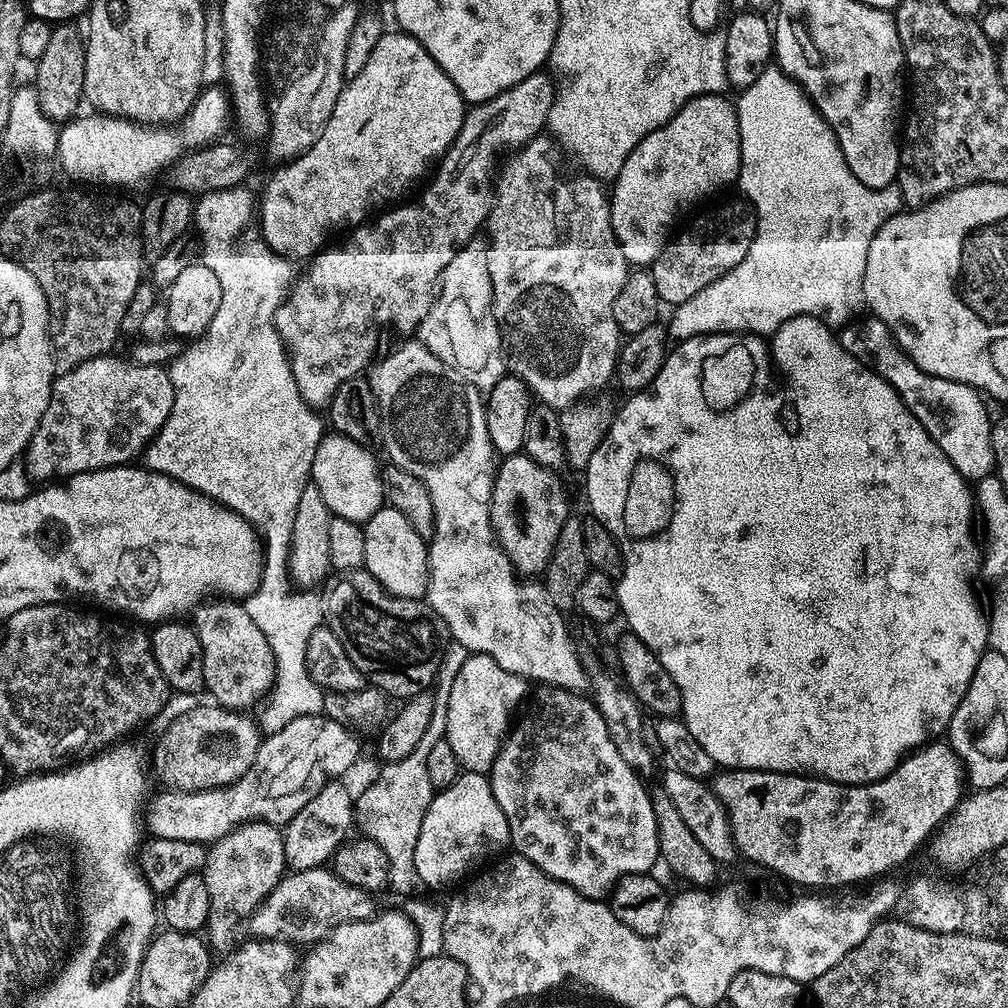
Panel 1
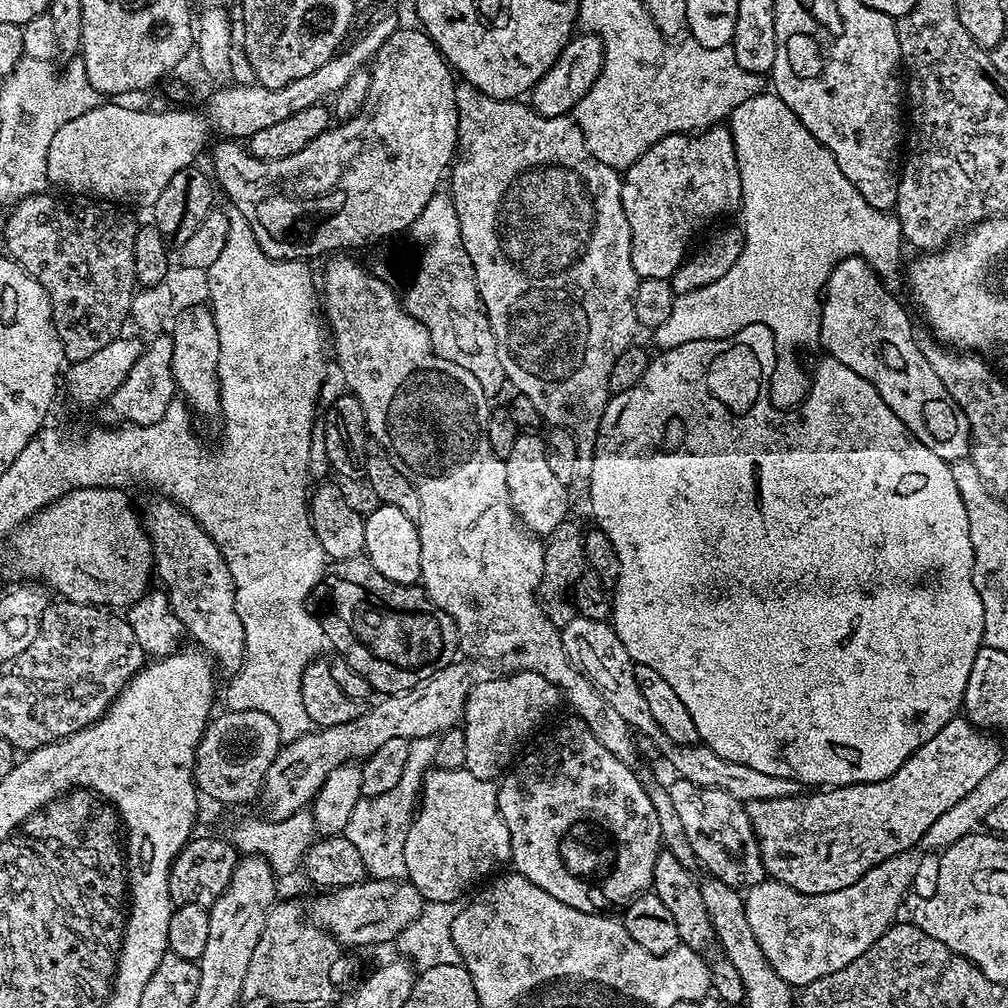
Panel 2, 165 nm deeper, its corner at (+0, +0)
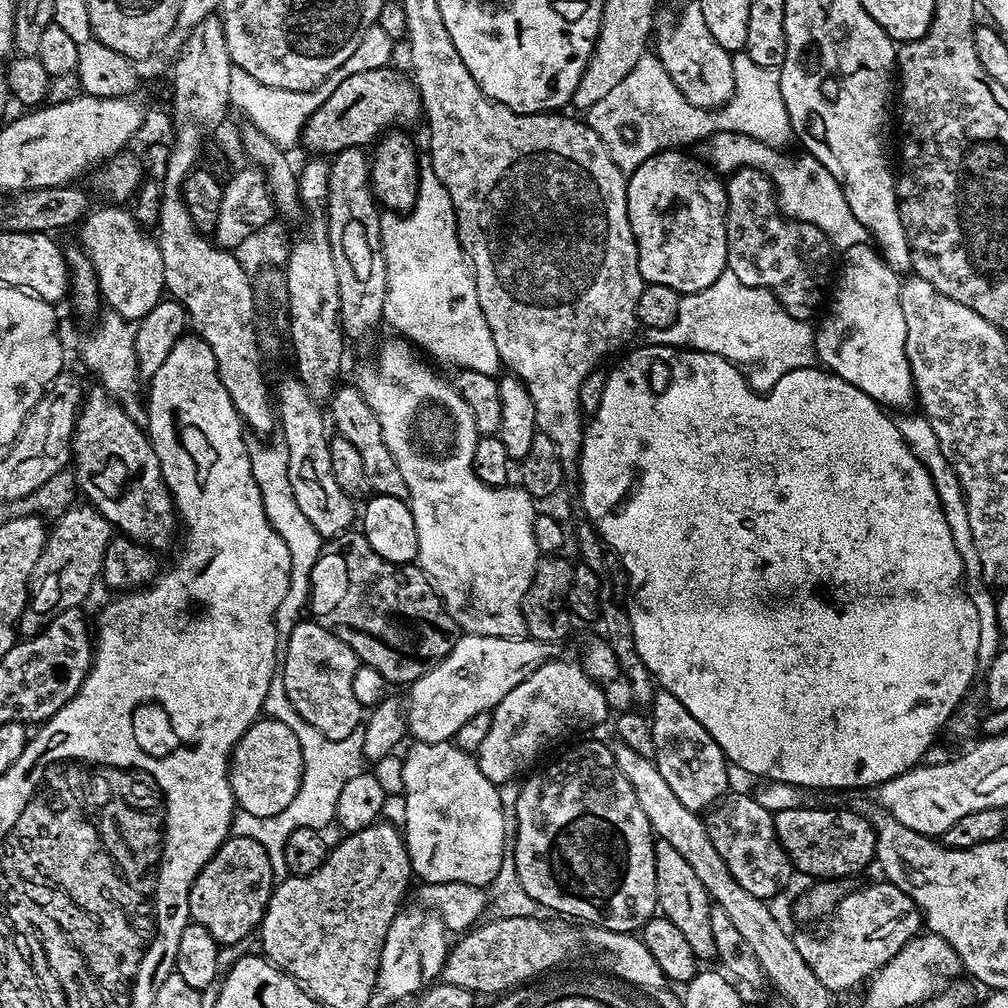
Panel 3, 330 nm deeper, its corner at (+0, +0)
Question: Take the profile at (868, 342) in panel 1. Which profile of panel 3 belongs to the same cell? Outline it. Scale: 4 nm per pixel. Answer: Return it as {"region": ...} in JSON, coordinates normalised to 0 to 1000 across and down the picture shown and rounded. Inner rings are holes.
{"region":[[[864,241],[848,242],[836,247],[835,254],[837,267],[834,270],[832,267],[828,275],[827,285],[823,290],[823,301],[820,303],[821,311],[818,312],[813,325],[812,321],[808,329],[810,356],[820,368],[843,379],[843,383],[851,383],[855,391],[867,395],[870,401],[882,406],[897,405],[901,400],[906,400],[907,386],[903,359],[900,358],[899,318],[895,313],[892,299],[894,275],[873,255],[872,249]]]}

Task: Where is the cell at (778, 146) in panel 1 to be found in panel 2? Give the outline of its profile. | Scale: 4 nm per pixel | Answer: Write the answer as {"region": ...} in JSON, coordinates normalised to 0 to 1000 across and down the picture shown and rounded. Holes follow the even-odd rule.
{"region":[[[755,90],[753,93],[744,96],[740,101],[736,101],[736,105],[729,107],[724,116],[724,130],[732,157],[732,169],[736,177],[736,192],[734,193],[734,205],[732,207],[733,213],[738,213],[738,222],[736,221],[738,247],[736,252],[732,252],[732,260],[728,260],[728,264],[724,264],[724,268],[720,268],[720,272],[716,272],[716,276],[712,276],[712,280],[704,280],[704,284],[696,284],[696,288],[688,288],[685,292],[672,294],[669,300],[669,308],[665,308],[665,315],[661,315],[661,319],[657,319],[657,323],[649,326],[649,333],[655,340],[654,344],[660,346],[677,343],[677,339],[685,339],[686,337],[715,337],[721,333],[727,333],[732,327],[737,325],[746,327],[749,326],[749,321],[755,321],[756,324],[763,325],[766,328],[766,337],[770,340],[771,355],[776,360],[782,361],[783,373],[770,373],[767,377],[764,377],[764,392],[767,398],[775,399],[774,397],[780,396],[795,399],[802,393],[804,377],[800,372],[800,365],[798,369],[797,363],[790,358],[790,348],[793,345],[800,344],[801,341],[809,342],[813,338],[815,291],[827,264],[831,264],[831,260],[835,260],[844,254],[853,254],[864,266],[868,266],[870,271],[889,270],[893,266],[895,235],[893,233],[893,221],[889,219],[888,213],[884,209],[863,204],[855,196],[855,192],[851,192],[851,188],[841,180],[839,173],[835,173],[835,169],[831,169],[831,161],[827,161],[827,153],[823,153],[823,149],[815,146],[808,137],[808,133],[804,133],[804,129],[800,129],[800,125],[796,125],[796,121],[788,113],[788,109],[784,109],[784,105],[780,105],[780,101],[776,101],[774,95],[761,90]]]}

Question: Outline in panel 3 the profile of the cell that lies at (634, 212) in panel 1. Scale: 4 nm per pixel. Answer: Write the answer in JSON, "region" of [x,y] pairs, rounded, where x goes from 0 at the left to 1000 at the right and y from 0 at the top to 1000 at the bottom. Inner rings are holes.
{"region":[[[679,149],[652,151],[622,176],[623,215],[633,244],[633,264],[637,276],[644,282],[665,284],[676,292],[700,288],[700,284],[711,278],[722,265],[722,188],[719,180],[697,159],[681,152]]]}

